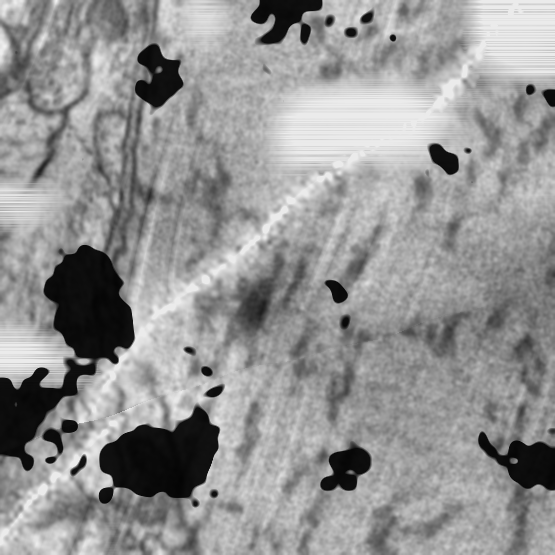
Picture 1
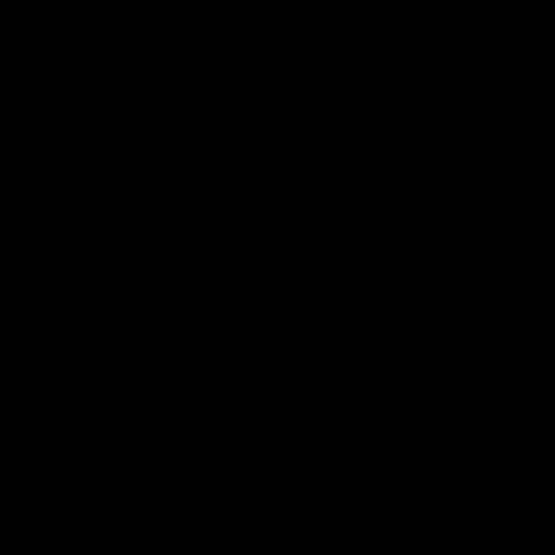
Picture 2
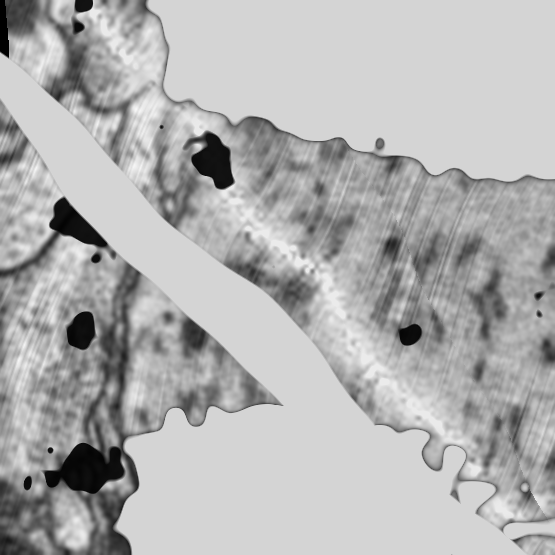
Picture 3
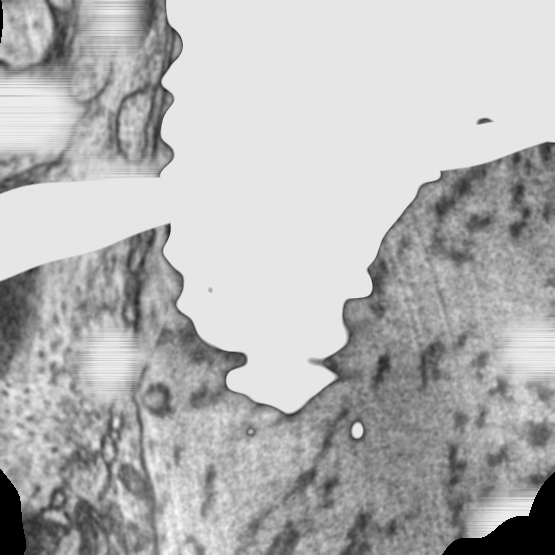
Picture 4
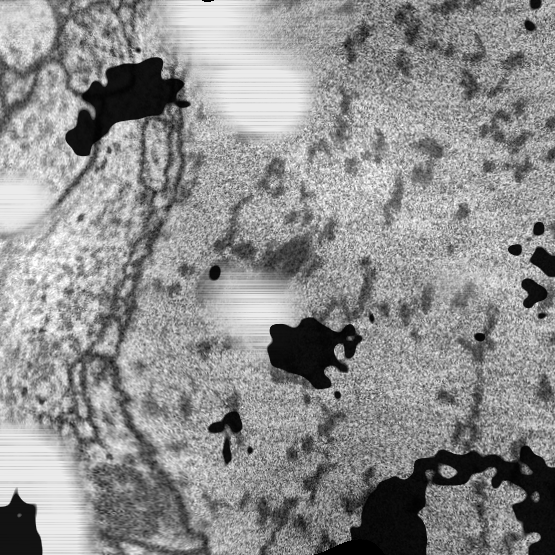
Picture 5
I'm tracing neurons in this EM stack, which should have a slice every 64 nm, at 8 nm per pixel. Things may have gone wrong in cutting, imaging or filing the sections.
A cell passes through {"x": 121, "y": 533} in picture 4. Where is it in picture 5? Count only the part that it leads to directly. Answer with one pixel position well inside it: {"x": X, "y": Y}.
{"x": 123, "y": 483}

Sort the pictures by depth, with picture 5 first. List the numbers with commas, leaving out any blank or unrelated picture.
5, 3, 1, 4

